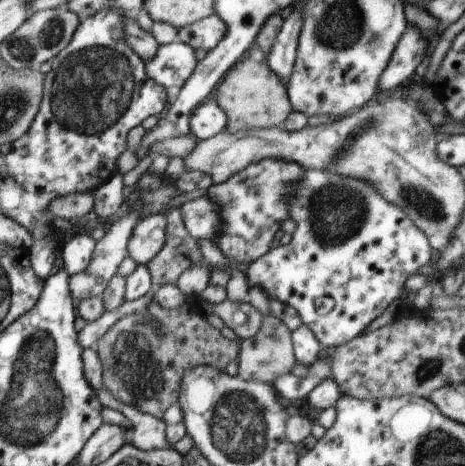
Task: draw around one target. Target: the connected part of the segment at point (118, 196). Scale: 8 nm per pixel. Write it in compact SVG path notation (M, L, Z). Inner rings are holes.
M119 170L113 173L111 179L101 183L99 188L94 191L93 210L98 217L113 218L124 203L123 179Z

